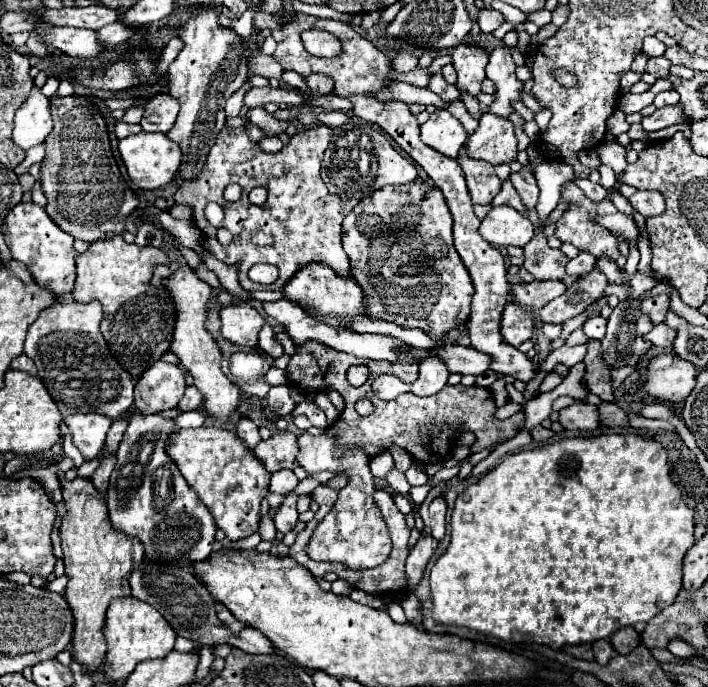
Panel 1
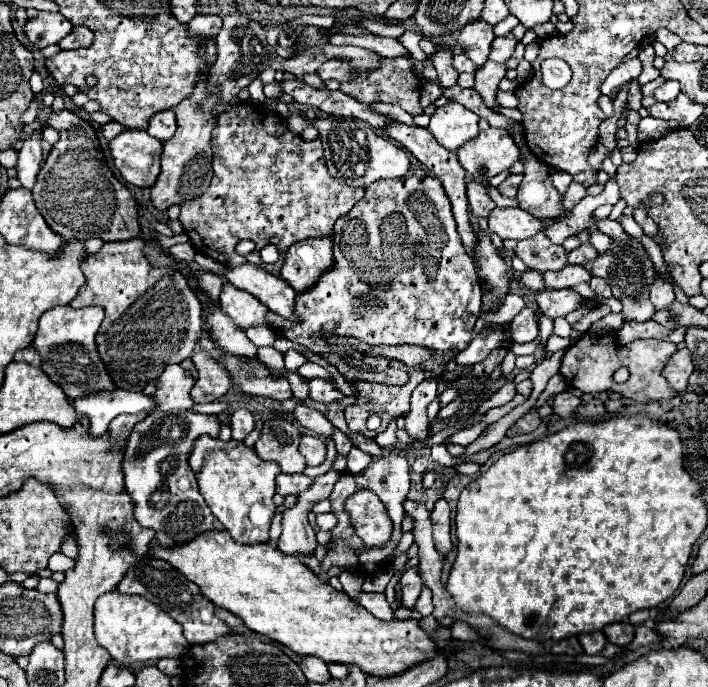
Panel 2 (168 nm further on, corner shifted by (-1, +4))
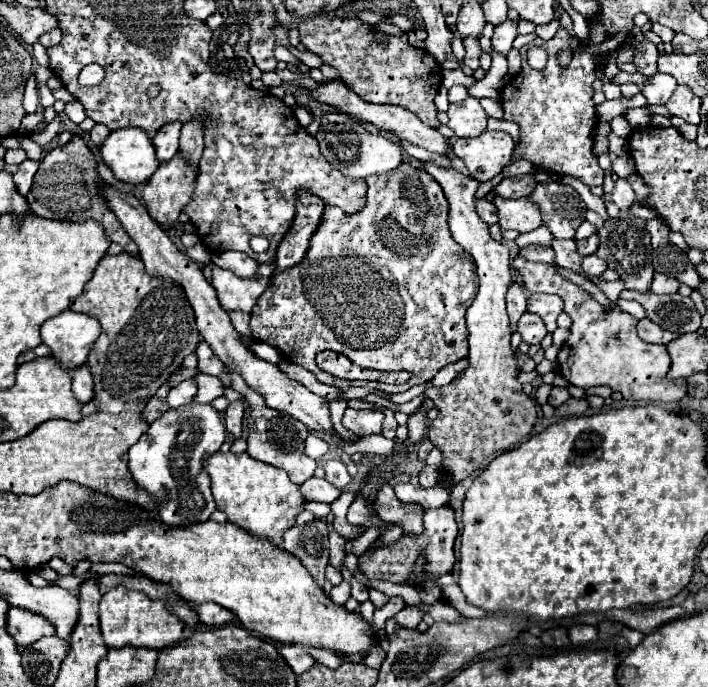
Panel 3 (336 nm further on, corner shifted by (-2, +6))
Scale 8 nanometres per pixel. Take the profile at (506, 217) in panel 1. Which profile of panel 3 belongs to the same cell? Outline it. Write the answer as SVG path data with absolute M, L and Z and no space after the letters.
M496 196L494 206L498 208L498 224L502 230L516 230L520 234L536 230L542 220L540 220L540 210L536 204L532 204L526 198L518 200L506 200Z

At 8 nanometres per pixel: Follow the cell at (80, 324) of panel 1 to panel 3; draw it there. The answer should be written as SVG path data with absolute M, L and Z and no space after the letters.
M64 310L48 318L42 328L42 342L52 350L56 364L72 374L76 368L84 366L90 348L100 336L100 322L90 314L80 314L74 310Z

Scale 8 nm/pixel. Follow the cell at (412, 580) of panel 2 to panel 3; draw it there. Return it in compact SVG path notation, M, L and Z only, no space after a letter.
M404 606L396 614L396 622L402 624L402 626L406 626L406 628L416 628L420 620L422 620L422 610L418 606Z

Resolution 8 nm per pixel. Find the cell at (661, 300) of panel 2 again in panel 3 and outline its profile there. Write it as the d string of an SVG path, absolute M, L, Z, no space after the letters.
M656 272L652 286L650 286L650 292L654 292L654 294L676 294L678 286L680 286L680 282L676 282L676 278Z

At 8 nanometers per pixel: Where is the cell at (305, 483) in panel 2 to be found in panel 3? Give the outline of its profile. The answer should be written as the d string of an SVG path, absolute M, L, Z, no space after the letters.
M308 478L306 482L302 482L298 486L300 494L308 500L314 500L314 502L334 502L338 496L340 496L340 490L330 486L330 482L326 482L324 478Z

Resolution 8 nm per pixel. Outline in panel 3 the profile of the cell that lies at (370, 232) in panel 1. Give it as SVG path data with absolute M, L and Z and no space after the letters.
M402 164L388 174L366 178L366 182L368 182L368 196L366 196L366 206L360 212L344 214L342 210L336 210L332 206L324 208L324 222L320 222L320 230L316 230L316 234L312 236L312 246L308 250L308 254L304 256L304 262L300 262L300 266L294 266L294 270L284 270L284 274L276 272L276 278L272 278L272 286L268 286L268 290L260 296L256 310L252 310L250 328L252 328L256 340L278 348L282 352L282 356L286 356L290 362L296 362L296 364L304 366L306 370L314 372L314 376L324 384L336 384L338 380L332 378L332 374L328 374L316 366L316 354L322 350L342 352L344 356L348 356L354 364L358 364L362 368L412 372L412 382L404 382L400 386L380 388L388 394L394 394L394 392L404 392L404 390L408 390L420 382L432 380L436 376L436 372L442 370L446 364L468 356L468 330L466 330L466 318L464 316L466 316L468 304L476 296L476 270L474 270L472 256L464 254L464 250L460 250L460 246L456 246L454 238L450 236L446 196L442 192L440 184L428 172L414 168L410 164Z

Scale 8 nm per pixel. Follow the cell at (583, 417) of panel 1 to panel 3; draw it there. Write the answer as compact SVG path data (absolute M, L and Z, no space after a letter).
M554 386L554 388L552 388L552 394L550 394L550 398L548 398L548 404L554 406L554 408L558 408L558 406L562 406L568 398L570 398L570 394L568 394L566 388Z

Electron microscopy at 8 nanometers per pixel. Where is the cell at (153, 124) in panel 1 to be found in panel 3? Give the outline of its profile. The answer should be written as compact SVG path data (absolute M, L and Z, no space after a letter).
M170 122L166 126L162 126L158 130L158 134L154 136L154 148L156 148L156 154L158 158L164 162L168 158L172 158L172 154L176 154L178 150L178 138L180 138L180 128L182 128L182 122Z

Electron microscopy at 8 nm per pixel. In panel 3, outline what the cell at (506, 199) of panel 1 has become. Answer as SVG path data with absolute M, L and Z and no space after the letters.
M532 174L526 176L514 176L514 178L502 178L502 182L492 190L494 194L502 196L502 198L524 198L530 194L530 190L534 190L536 180Z

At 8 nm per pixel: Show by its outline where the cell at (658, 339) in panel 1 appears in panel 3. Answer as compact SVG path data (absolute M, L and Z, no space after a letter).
M648 318L638 320L636 332L638 332L638 336L640 336L644 342L650 342L650 344L668 344L668 342L672 342L672 340L676 338L674 332L662 330L658 324L654 324L654 322L648 320Z

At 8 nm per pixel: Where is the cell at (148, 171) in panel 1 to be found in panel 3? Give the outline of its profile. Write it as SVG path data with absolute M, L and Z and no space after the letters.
M120 128L104 140L102 158L114 176L128 184L144 184L160 166L152 140L140 128Z

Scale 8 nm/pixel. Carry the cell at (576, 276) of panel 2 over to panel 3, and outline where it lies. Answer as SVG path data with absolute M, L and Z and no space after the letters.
M592 254L592 256L586 256L584 260L582 260L582 274L584 276L600 276L604 270L606 270L606 266L604 266L604 260L602 258L598 258L596 254Z

